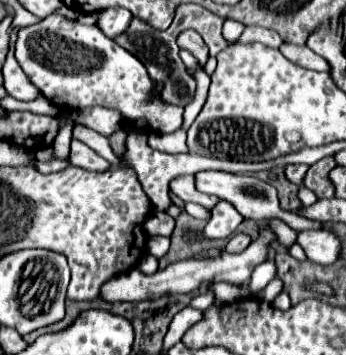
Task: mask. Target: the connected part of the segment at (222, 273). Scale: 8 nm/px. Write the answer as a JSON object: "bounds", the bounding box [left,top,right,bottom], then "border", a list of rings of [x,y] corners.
{"bounds":[100,222,274,302],"border":[[[266,222],[260,224],[262,232],[260,238],[256,242],[252,242],[244,252],[240,254],[228,254],[222,252],[218,258],[206,258],[206,260],[182,260],[182,262],[174,262],[168,264],[164,270],[158,270],[152,276],[142,274],[140,270],[132,268],[126,270],[124,274],[116,274],[116,278],[110,278],[108,282],[104,282],[102,290],[100,290],[100,298],[108,300],[108,302],[138,302],[138,300],[156,300],[164,294],[186,294],[192,290],[198,290],[202,284],[204,288],[212,282],[230,282],[230,284],[248,284],[252,270],[262,264],[266,260],[266,248],[270,244],[270,240],[274,238],[274,232],[266,226]]]}

